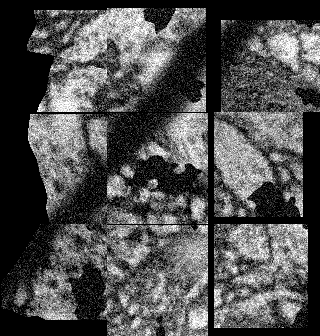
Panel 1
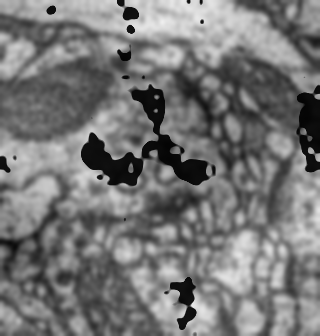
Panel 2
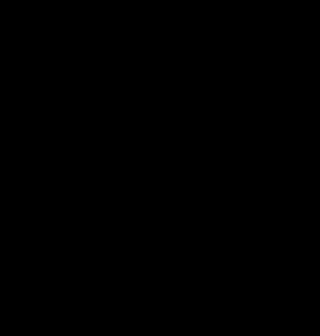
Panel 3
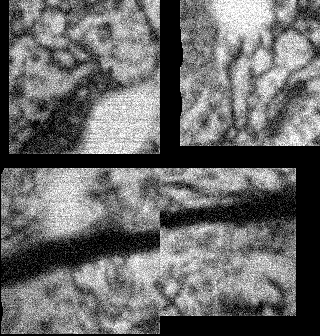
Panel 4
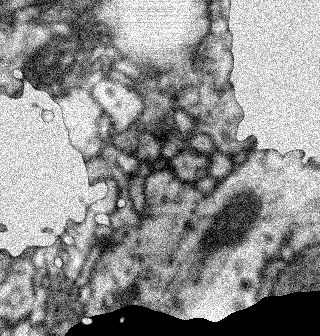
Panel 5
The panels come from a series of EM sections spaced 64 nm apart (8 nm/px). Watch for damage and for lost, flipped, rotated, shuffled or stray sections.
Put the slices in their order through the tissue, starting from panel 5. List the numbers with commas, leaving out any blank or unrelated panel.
5, 4, 2, 1

